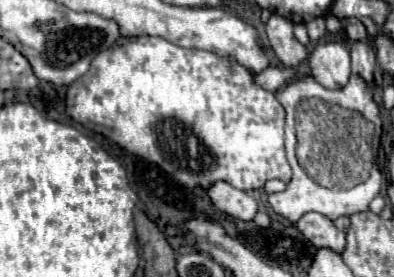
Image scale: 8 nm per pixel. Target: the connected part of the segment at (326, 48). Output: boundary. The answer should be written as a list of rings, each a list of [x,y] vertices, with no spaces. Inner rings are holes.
[[[320,43],[310,55],[312,77],[326,89],[340,89],[350,77],[350,53],[342,43]]]

